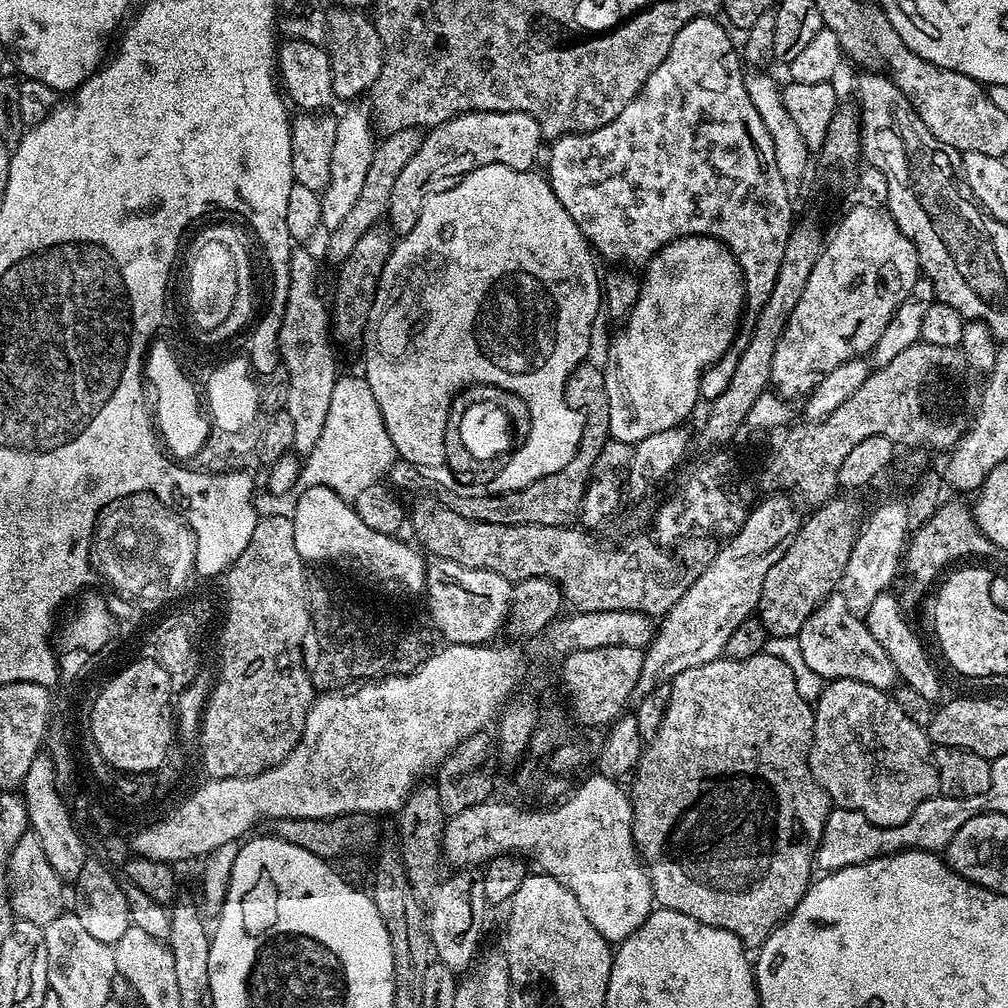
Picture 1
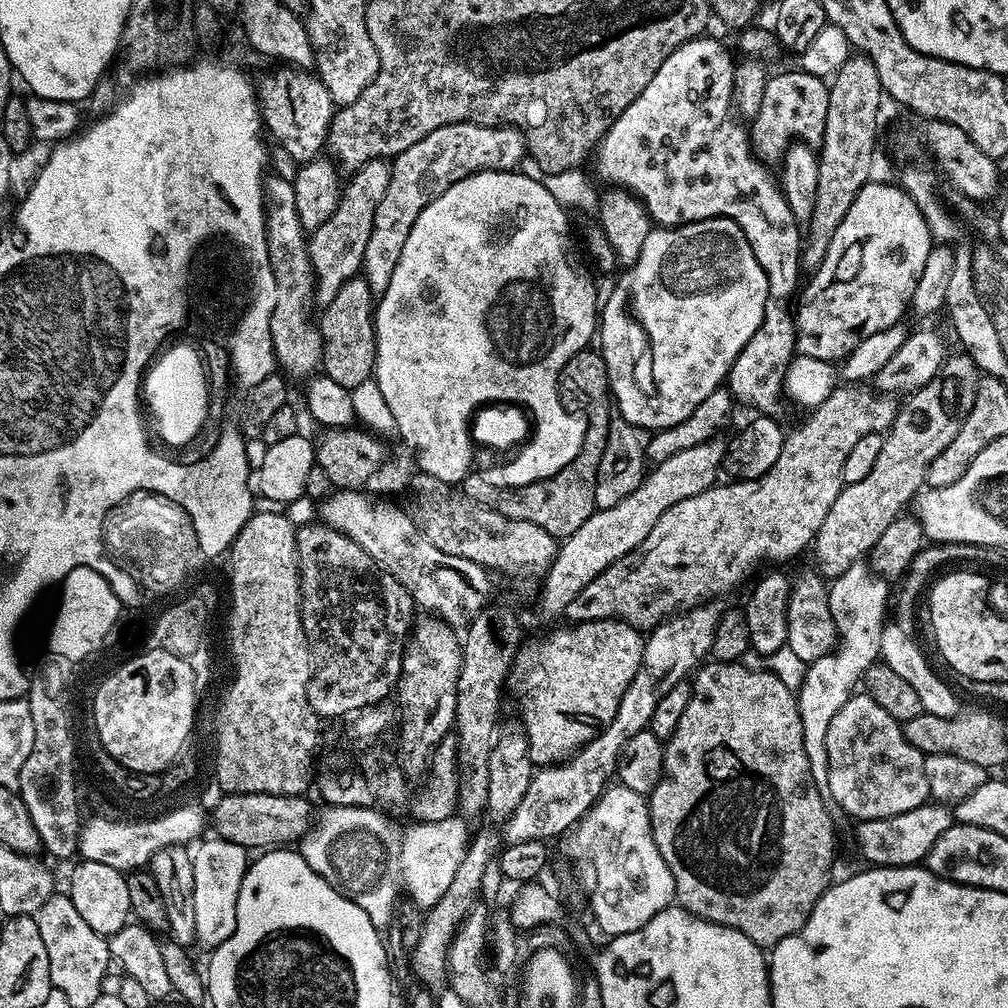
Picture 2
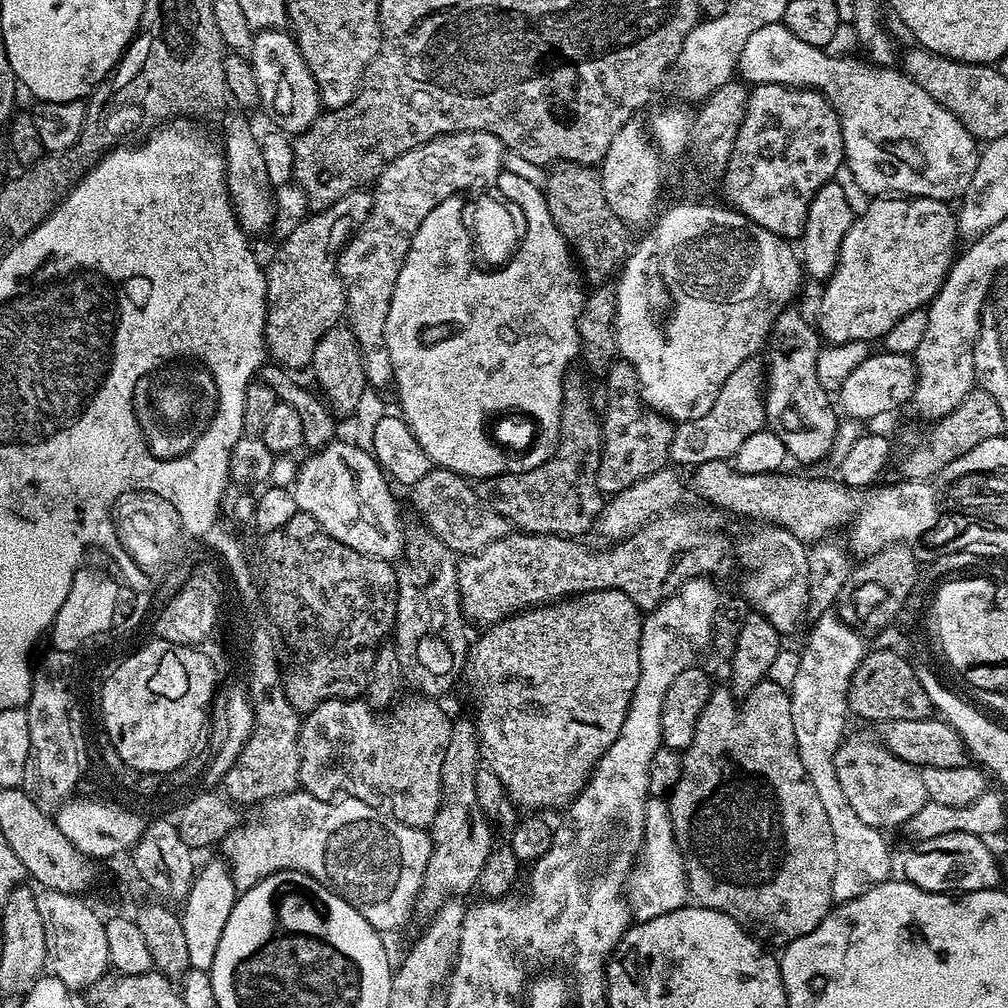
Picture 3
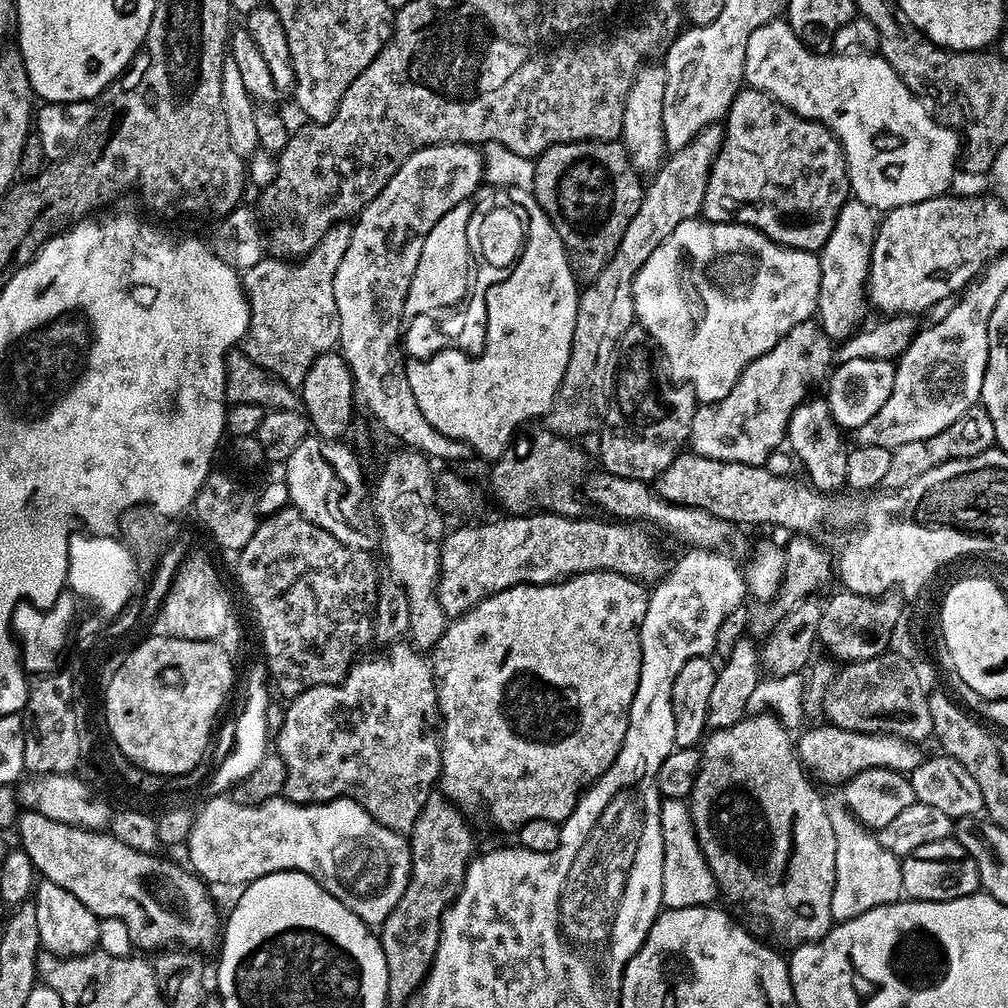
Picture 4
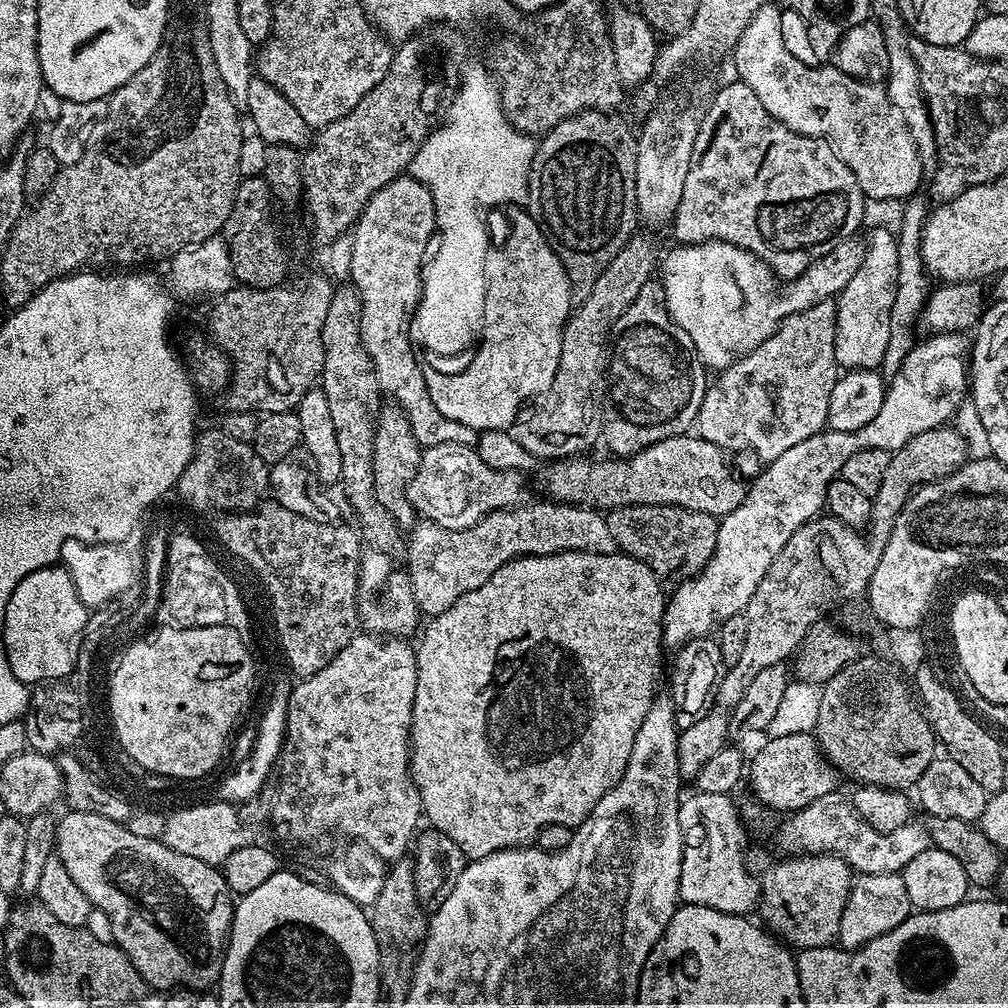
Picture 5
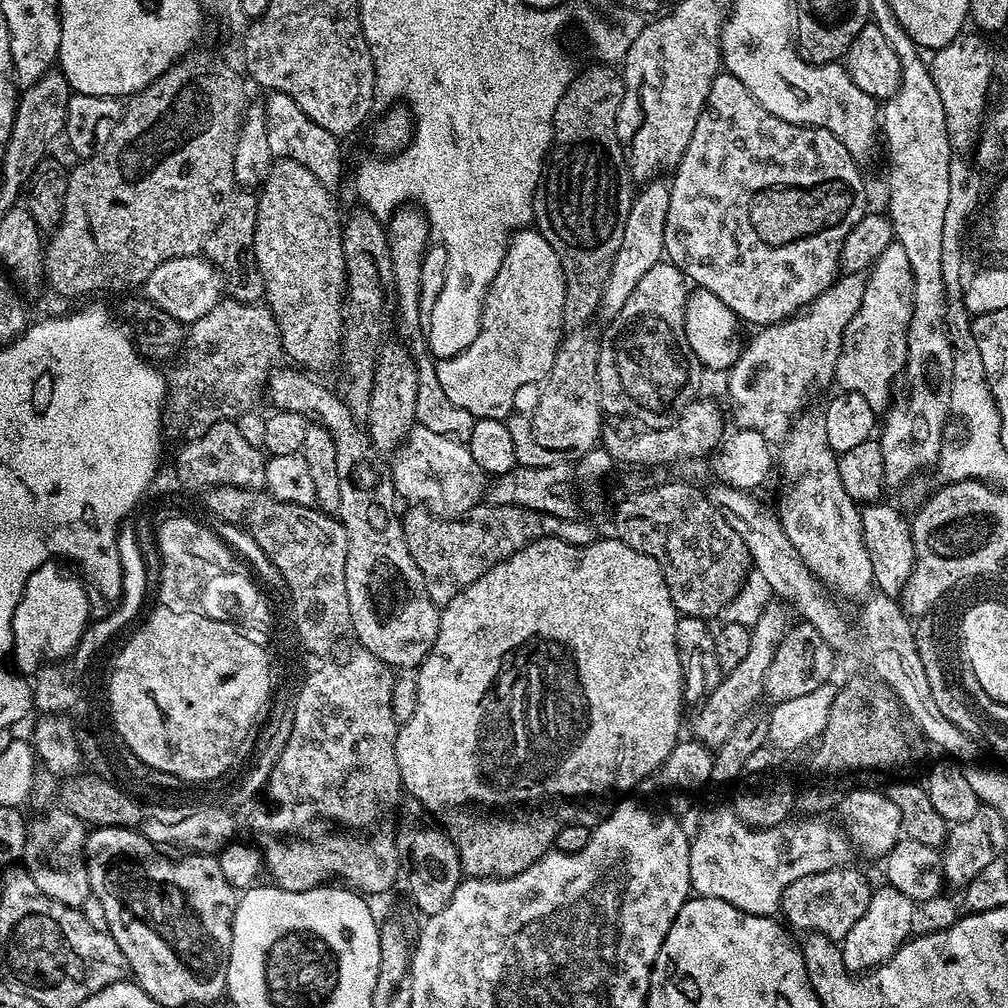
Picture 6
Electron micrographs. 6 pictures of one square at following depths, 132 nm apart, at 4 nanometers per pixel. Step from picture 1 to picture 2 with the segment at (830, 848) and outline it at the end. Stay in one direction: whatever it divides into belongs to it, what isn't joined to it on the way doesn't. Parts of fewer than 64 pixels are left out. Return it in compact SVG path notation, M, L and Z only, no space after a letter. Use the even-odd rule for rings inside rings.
M929 802L905 814L891 818L859 821L856 842L871 865L877 867L911 867L921 863L933 848L934 842L954 823L954 816L947 805Z

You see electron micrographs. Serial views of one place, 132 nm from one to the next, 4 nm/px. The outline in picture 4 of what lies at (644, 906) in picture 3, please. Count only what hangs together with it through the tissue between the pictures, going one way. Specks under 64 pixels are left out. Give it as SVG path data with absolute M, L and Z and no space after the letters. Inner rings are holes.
M665 799L660 806L662 838L664 839L664 869L662 870L662 898L664 908L698 908L717 899L718 887L712 877L708 859L700 849L692 813L683 799Z

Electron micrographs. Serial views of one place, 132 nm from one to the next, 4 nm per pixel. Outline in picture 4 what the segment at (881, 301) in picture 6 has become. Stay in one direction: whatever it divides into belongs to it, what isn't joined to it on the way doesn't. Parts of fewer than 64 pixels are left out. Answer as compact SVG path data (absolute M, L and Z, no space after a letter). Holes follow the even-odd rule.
M849 198L840 207L830 238L826 238L819 250L820 289L816 299L816 312L820 327L833 342L843 342L852 336L864 324L864 315L870 312L866 289L877 227L878 216L874 209L858 199Z

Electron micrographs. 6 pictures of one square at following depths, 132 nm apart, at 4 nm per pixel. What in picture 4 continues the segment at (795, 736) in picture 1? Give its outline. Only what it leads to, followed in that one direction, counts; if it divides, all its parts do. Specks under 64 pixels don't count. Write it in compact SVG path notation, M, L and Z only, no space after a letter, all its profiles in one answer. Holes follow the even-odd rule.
M767 710L749 714L734 726L709 731L699 749L700 769L690 795L692 824L696 827L700 849L708 859L719 895L725 896L736 907L735 915L740 923L757 940L780 950L813 944L827 936L834 923L830 914L830 894L834 894L834 826L830 826L826 814L825 797L820 797L815 788L817 785L801 764L794 747L794 736L788 732L791 731L784 723ZM748 808L757 820L752 828L753 836L732 840L732 820L746 819ZM780 820L792 820L792 849L788 852L784 873L776 872L772 865L772 844L768 841L768 832L783 830L784 824Z

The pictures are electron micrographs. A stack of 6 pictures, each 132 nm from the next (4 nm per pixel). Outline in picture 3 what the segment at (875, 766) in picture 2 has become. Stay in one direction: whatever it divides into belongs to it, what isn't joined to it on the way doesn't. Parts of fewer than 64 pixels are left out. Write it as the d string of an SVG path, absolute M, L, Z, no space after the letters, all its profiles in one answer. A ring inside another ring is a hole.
M845 735L834 754L834 770L838 774L842 794L846 794L850 807L858 813L862 822L866 822L866 826L881 830L899 829L929 801L920 769L890 754L890 750L875 735Z

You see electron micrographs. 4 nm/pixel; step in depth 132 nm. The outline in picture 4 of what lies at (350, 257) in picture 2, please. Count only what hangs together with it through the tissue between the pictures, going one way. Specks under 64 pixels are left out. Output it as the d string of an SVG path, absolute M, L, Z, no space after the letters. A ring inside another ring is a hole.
M341 222L326 230L318 246L295 263L284 258L265 258L243 269L242 283L250 306L250 320L242 351L282 382L293 386L303 384L317 358L337 347L340 327L338 306L334 302L334 274L351 237L352 224Z

